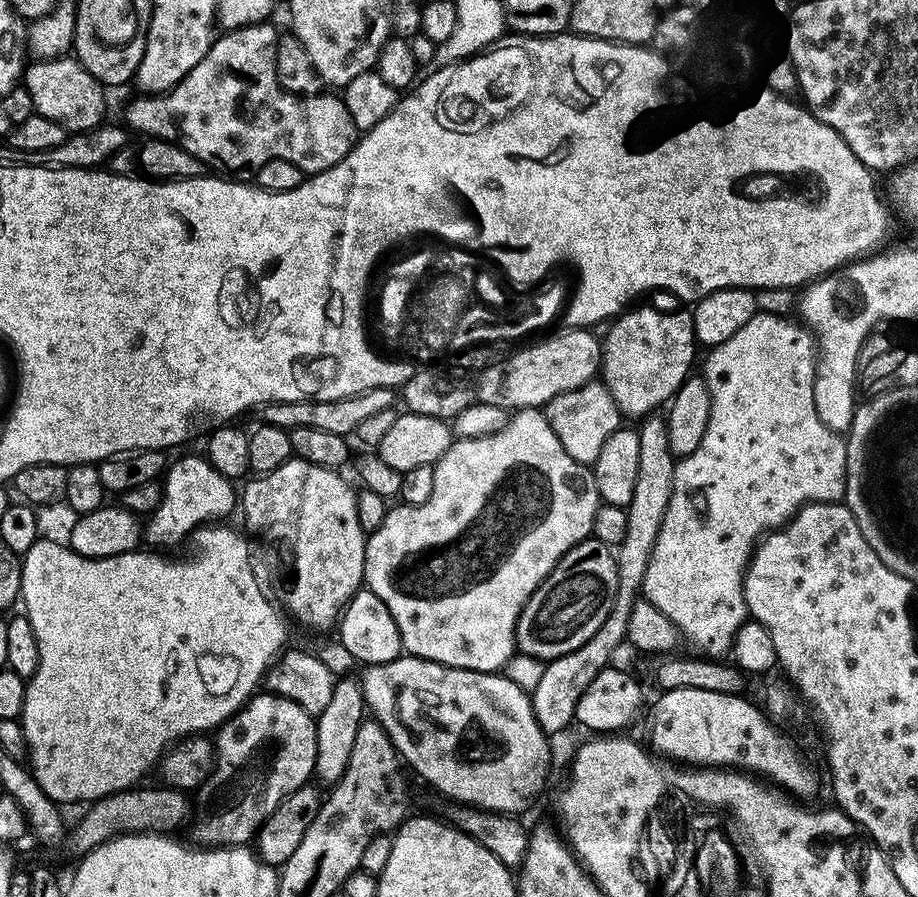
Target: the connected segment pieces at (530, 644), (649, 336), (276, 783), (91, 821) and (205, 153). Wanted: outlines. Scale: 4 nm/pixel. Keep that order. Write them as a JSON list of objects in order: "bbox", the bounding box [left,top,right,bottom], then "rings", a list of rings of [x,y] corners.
[{"bbox":[516,538,617,662],"rings":[[[595,538],[578,542],[524,603],[516,623],[517,649],[545,662],[570,654],[570,650],[578,650],[578,646],[586,643],[602,622],[606,622],[617,590],[615,551]]]},{"bbox":[602,308,698,418],"rings":[[[635,308],[615,317],[610,324],[612,329],[602,336],[602,382],[625,417],[647,418],[663,409],[689,376],[693,375],[692,363],[696,360],[698,341],[694,334],[691,311],[663,312],[660,308]]]},{"bbox":[196,694,316,846],"rings":[[[275,694],[253,695],[214,736],[217,755],[212,773],[200,785],[200,804],[209,812],[196,824],[196,836],[204,846],[244,846],[268,821],[270,814],[292,792],[313,779],[316,771],[316,721],[300,704]]]},{"bbox":[70,786,192,856],"rings":[[[175,786],[144,787],[115,792],[114,795],[104,796],[87,807],[88,812],[75,826],[70,838],[70,846],[77,855],[83,856],[117,835],[133,832],[168,834],[189,818],[192,808],[187,798],[189,795],[183,789]]]},{"bbox":[126,22,358,174],"rings":[[[272,22],[251,24],[245,28],[233,28],[225,31],[223,35],[213,39],[212,48],[206,54],[206,58],[202,58],[202,62],[198,62],[198,66],[194,66],[194,70],[190,70],[190,74],[186,74],[186,78],[182,78],[182,82],[178,82],[178,86],[174,86],[163,94],[140,94],[137,95],[137,100],[129,102],[128,121],[126,121],[126,124],[133,133],[140,132],[136,134],[159,136],[162,140],[174,142],[178,146],[182,146],[182,150],[194,154],[194,158],[198,158],[209,169],[215,170],[220,174],[240,174],[236,172],[248,171],[248,173],[251,173],[253,170],[262,167],[263,164],[270,162],[274,158],[286,158],[286,162],[294,162],[294,166],[301,168],[305,174],[315,174],[326,170],[330,166],[334,166],[356,145],[358,130],[354,126],[354,118],[350,118],[350,110],[346,110],[343,99],[341,99],[339,95],[296,95],[287,92],[287,90],[279,84],[279,74],[276,72],[278,38],[276,38],[276,28],[272,25]]]}]

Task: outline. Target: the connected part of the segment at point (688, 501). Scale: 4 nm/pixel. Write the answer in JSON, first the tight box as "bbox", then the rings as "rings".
{"bbox":[642,311,847,658],"rings":[[[757,311],[754,318],[750,318],[750,322],[746,322],[746,326],[742,326],[742,330],[738,330],[738,334],[734,334],[730,338],[726,338],[726,342],[715,345],[711,349],[712,352],[704,360],[704,369],[702,369],[702,375],[704,380],[708,384],[710,390],[710,396],[712,402],[710,404],[710,422],[706,426],[706,434],[702,438],[702,446],[698,446],[698,450],[694,450],[694,454],[689,456],[682,456],[677,459],[676,469],[674,470],[674,482],[672,483],[672,493],[670,494],[670,502],[666,506],[666,514],[662,518],[662,526],[658,530],[658,538],[656,539],[656,545],[652,551],[652,557],[648,563],[648,569],[644,575],[644,586],[642,589],[643,595],[646,599],[653,604],[658,610],[662,610],[662,614],[666,614],[666,618],[670,618],[670,622],[674,622],[674,626],[681,634],[681,637],[685,641],[689,640],[697,653],[703,654],[708,658],[724,658],[732,651],[732,643],[736,637],[736,631],[743,626],[746,622],[746,609],[744,607],[744,572],[748,569],[748,561],[752,559],[752,553],[758,543],[758,541],[769,530],[775,530],[777,528],[784,527],[797,512],[806,504],[811,504],[817,500],[831,500],[833,502],[840,502],[844,500],[844,487],[847,482],[847,446],[845,444],[845,437],[839,432],[835,432],[832,428],[826,426],[826,422],[822,422],[822,418],[818,414],[816,409],[816,399],[814,398],[814,382],[816,381],[816,362],[818,359],[818,344],[814,339],[813,333],[809,331],[803,323],[797,322],[795,319],[789,318],[787,315],[775,316],[773,313],[764,313]]]}

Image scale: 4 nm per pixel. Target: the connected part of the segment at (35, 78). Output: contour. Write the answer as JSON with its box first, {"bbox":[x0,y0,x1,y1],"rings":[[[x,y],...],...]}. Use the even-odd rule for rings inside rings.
{"bbox":[22,59,105,133],"rings":[[[37,59],[32,63],[29,63],[22,73],[22,87],[30,94],[35,115],[50,118],[50,122],[58,122],[69,133],[91,132],[102,123],[105,119],[105,85],[96,80],[90,70],[82,67],[79,60]]]}

